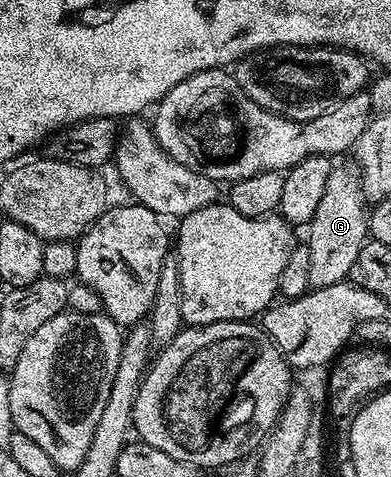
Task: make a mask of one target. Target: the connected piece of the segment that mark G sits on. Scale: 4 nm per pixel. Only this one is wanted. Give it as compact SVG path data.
M335 163L328 174L328 186L324 186L324 195L316 214L312 214L308 225L308 254L312 258L312 267L308 273L311 288L323 288L341 284L356 262L362 245L368 240L368 201L364 195L362 177L353 163Z

